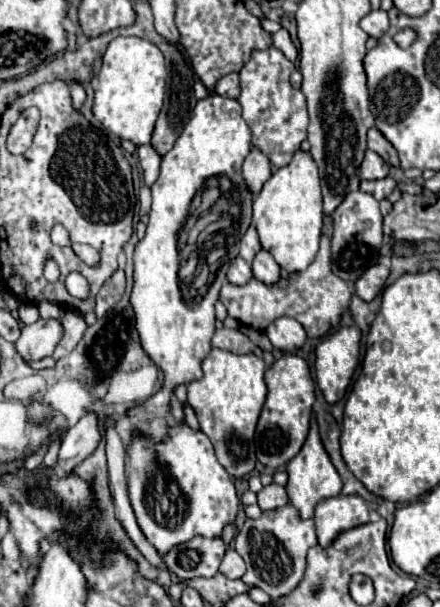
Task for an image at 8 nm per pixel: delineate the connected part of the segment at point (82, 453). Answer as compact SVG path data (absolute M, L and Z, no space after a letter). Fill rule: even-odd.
M85 414L71 430L65 432L59 448L57 468L63 472L71 472L77 464L81 464L99 444L99 430L97 430L97 416Z

